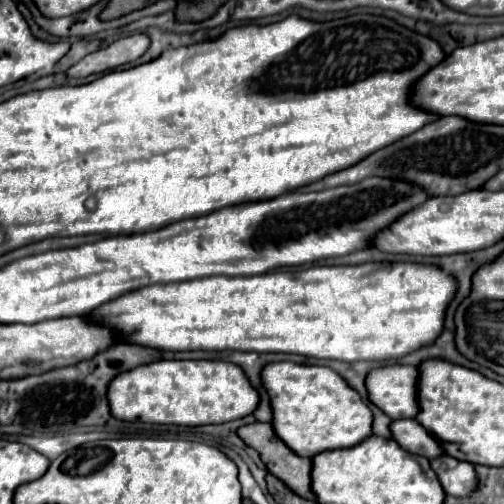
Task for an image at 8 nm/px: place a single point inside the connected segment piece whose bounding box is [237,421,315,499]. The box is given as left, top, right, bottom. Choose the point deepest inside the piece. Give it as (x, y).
(294, 471)

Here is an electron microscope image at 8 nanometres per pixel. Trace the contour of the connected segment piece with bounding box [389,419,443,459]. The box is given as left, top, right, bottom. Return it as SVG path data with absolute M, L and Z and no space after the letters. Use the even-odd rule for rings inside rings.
M415 419L393 421L389 429L391 429L393 439L397 439L397 443L409 453L415 453L427 459L439 457L443 453L439 447L439 441L433 435L429 435Z

